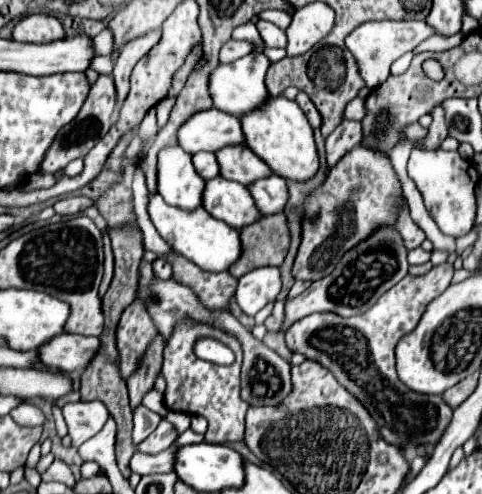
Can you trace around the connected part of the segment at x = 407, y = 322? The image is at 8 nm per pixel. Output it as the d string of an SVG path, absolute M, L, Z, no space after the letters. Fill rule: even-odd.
M452 263L432 267L426 275L406 275L400 283L388 289L370 311L358 317L340 317L336 313L312 313L296 321L286 333L286 345L292 353L302 353L306 359L318 361L330 369L340 385L344 385L362 405L370 411L374 421L380 425L380 433L388 443L406 447L408 443L436 443L446 431L452 409L442 395L418 395L404 387L396 375L394 349L398 341L414 331L420 317L426 311L426 303L442 295L454 275Z

